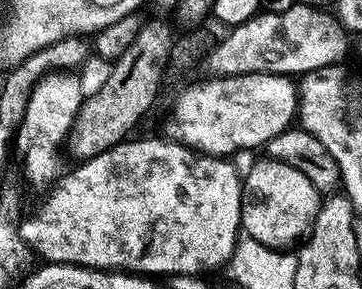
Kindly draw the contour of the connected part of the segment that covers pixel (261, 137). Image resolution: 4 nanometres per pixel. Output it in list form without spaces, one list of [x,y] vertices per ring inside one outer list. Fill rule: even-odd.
[[[267,71],[210,77],[207,83],[194,83],[179,93],[178,100],[174,103],[174,112],[170,115],[169,134],[177,142],[185,143],[187,147],[192,147],[203,155],[230,157],[233,156],[233,151],[246,151],[249,147],[265,148],[267,141],[295,122],[297,113],[298,90],[293,78],[269,75]]]

